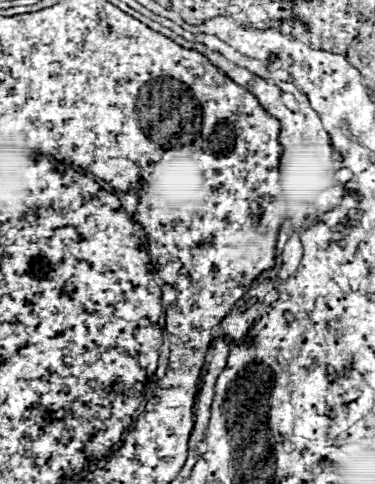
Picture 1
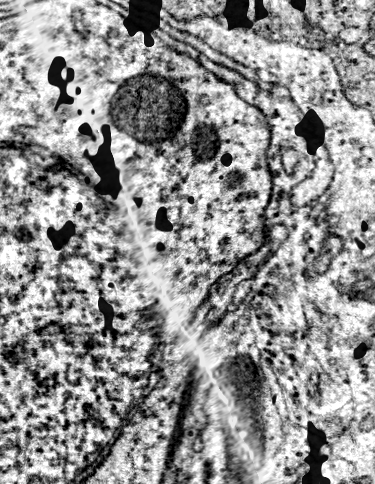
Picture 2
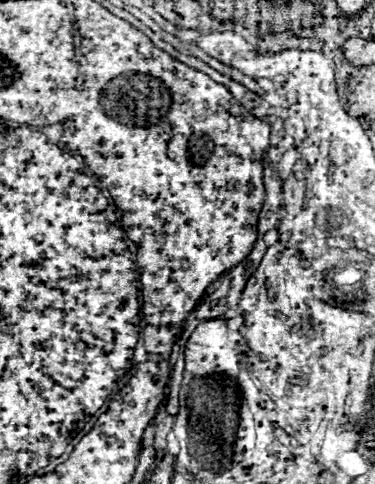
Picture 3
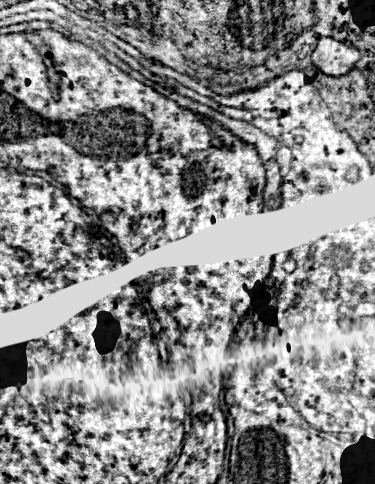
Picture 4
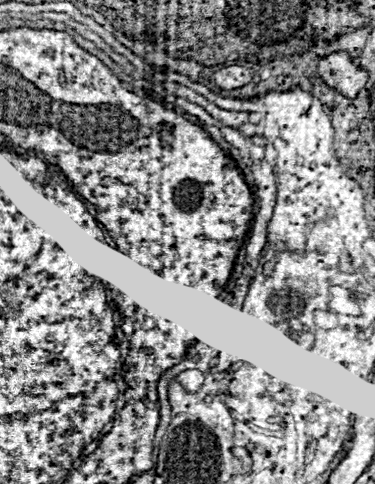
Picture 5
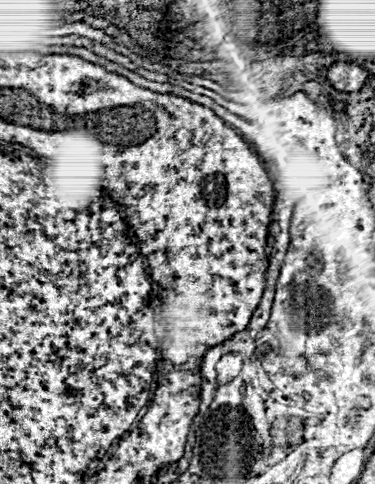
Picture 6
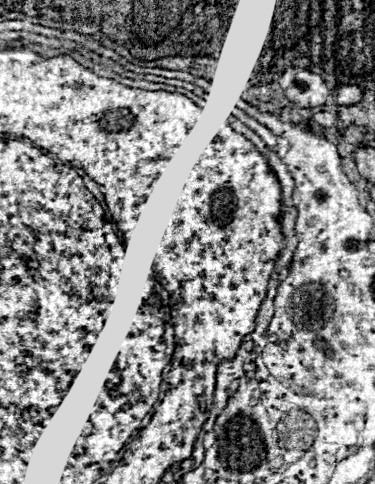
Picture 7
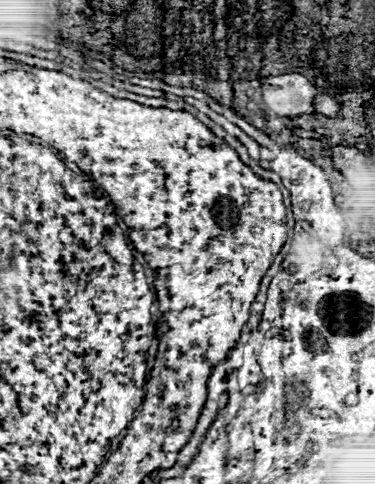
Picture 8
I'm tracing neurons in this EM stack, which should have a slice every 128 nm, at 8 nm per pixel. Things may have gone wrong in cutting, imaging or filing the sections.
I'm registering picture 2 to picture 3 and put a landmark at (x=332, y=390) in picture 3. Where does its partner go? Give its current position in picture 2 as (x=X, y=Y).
(x=353, y=390)

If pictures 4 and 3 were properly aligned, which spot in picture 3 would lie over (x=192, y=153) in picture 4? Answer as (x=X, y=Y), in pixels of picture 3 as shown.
(x=201, y=131)

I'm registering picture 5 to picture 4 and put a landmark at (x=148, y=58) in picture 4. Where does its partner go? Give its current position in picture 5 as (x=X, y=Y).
(x=152, y=53)

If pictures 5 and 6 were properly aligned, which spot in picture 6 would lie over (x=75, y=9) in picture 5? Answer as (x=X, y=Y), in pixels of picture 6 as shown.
(x=87, y=13)

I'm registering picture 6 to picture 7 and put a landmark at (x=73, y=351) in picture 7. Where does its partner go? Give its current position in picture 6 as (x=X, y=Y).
(x=86, y=358)

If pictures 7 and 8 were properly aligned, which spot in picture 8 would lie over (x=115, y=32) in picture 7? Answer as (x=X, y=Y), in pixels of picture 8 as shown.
(x=112, y=39)

